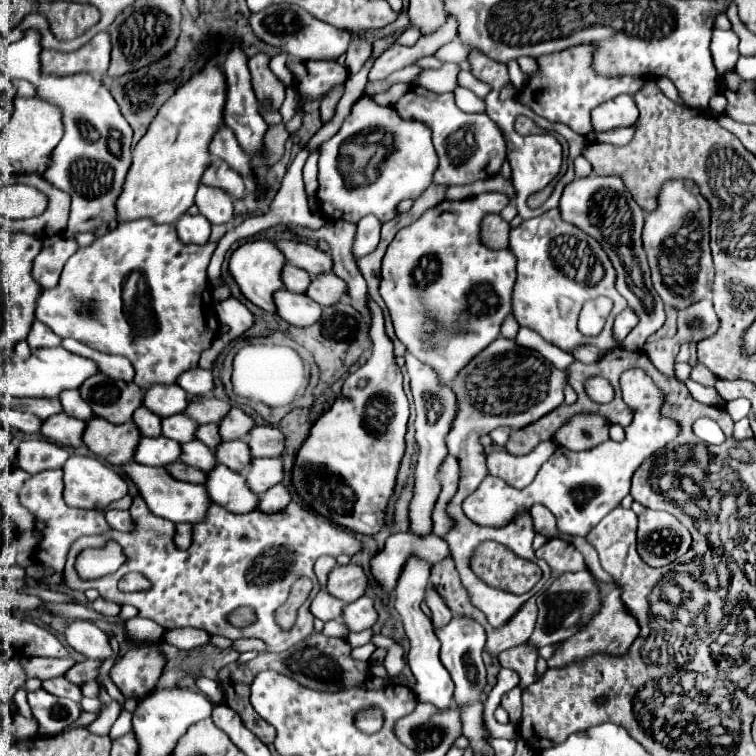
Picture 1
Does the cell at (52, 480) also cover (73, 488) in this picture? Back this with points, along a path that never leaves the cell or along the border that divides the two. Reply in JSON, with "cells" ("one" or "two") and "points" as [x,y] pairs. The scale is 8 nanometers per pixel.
{"cells":"two","points":[[63,470],[63,498],[68,505],[87,510],[105,510]]}

